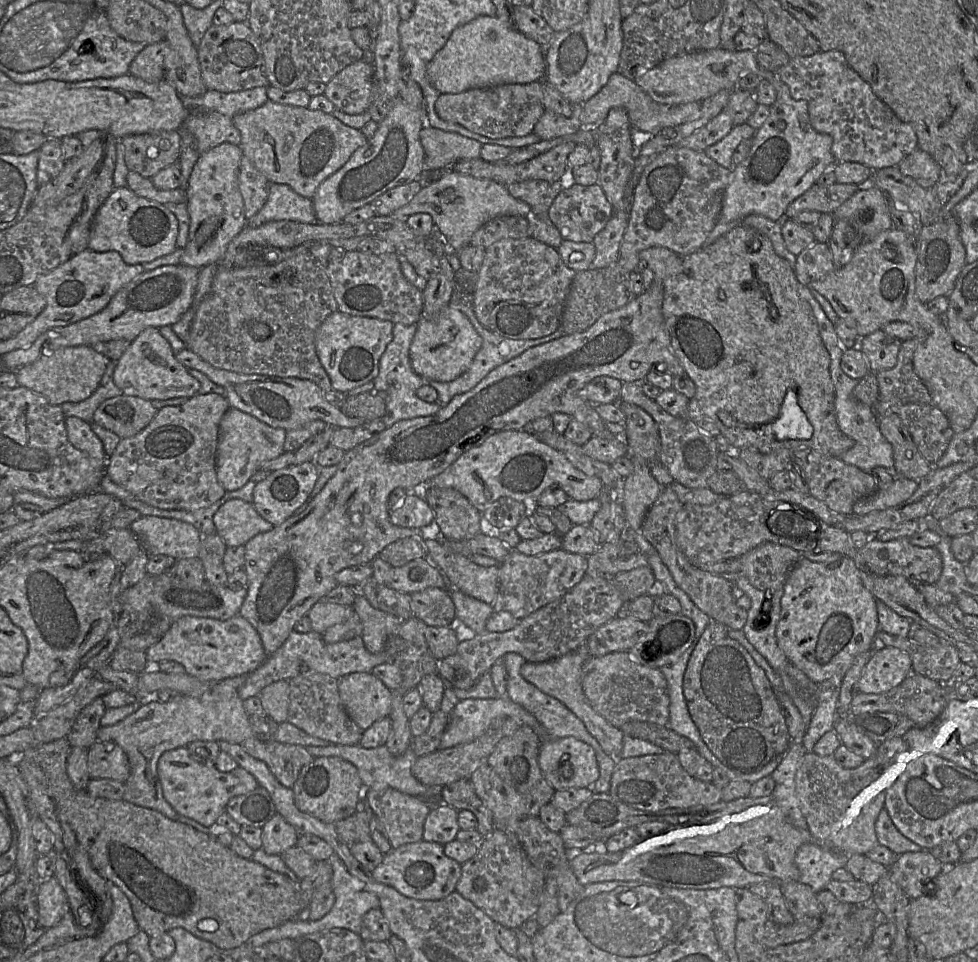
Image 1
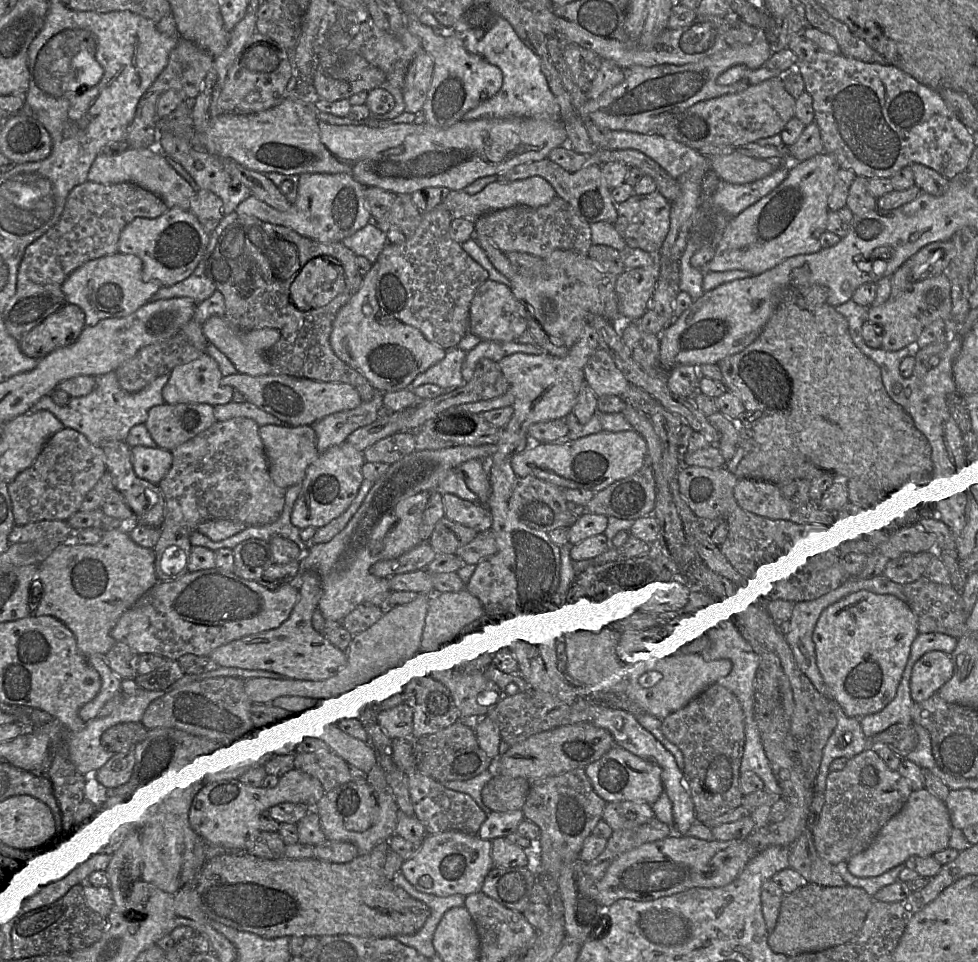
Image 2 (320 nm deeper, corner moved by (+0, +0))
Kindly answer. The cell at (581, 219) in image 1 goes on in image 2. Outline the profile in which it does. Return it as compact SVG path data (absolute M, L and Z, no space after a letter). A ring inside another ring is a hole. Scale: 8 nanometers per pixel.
M658 190L645 195L635 193L626 201L617 203L618 217L614 226L628 248L639 248L658 254L669 231L671 206L671 201Z

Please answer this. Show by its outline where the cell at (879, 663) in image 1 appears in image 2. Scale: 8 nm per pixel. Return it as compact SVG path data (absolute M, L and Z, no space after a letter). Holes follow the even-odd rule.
M942 651L925 653L913 666L910 694L914 702L922 702L938 693L954 673L951 655Z

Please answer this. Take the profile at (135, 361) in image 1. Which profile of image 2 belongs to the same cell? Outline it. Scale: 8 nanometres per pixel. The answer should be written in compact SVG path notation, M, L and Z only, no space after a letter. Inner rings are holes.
M203 354L170 372L162 389L164 404L229 404L235 389L222 385L222 378L216 361Z

